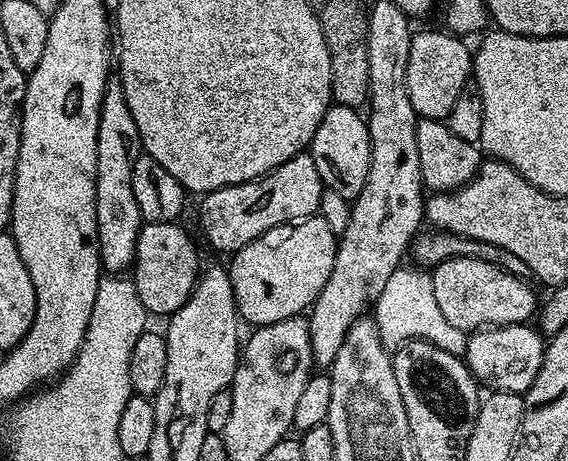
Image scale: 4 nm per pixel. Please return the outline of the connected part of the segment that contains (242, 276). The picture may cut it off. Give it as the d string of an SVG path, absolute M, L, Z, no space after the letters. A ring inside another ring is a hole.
M315 214L299 220L289 225L282 234L278 237L277 231L264 233L233 253L231 260L234 261L228 264L238 315L250 326L301 317L313 305L320 290L324 290L332 274L338 237L322 216Z

